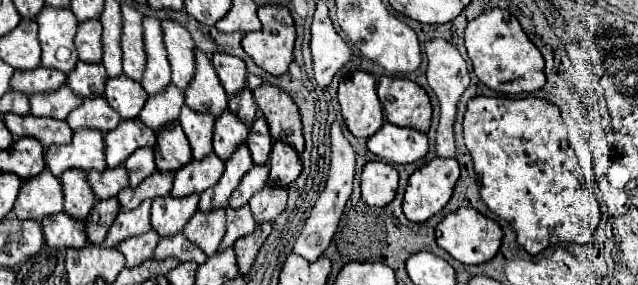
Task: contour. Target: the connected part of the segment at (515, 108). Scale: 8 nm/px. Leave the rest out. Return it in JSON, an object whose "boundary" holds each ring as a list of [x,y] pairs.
{"boundary":[[[475,96],[465,112],[465,146],[473,158],[475,176],[483,204],[499,218],[507,220],[517,234],[517,242],[531,256],[553,244],[587,244],[591,242],[601,212],[595,194],[585,186],[575,151],[569,147],[567,130],[559,108],[539,98],[489,98]]]}

